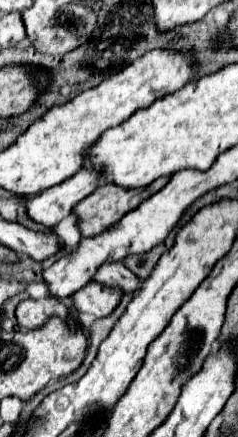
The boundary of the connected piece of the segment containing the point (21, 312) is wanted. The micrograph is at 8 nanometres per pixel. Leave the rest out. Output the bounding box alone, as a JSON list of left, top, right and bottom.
[16,297,70,329]

